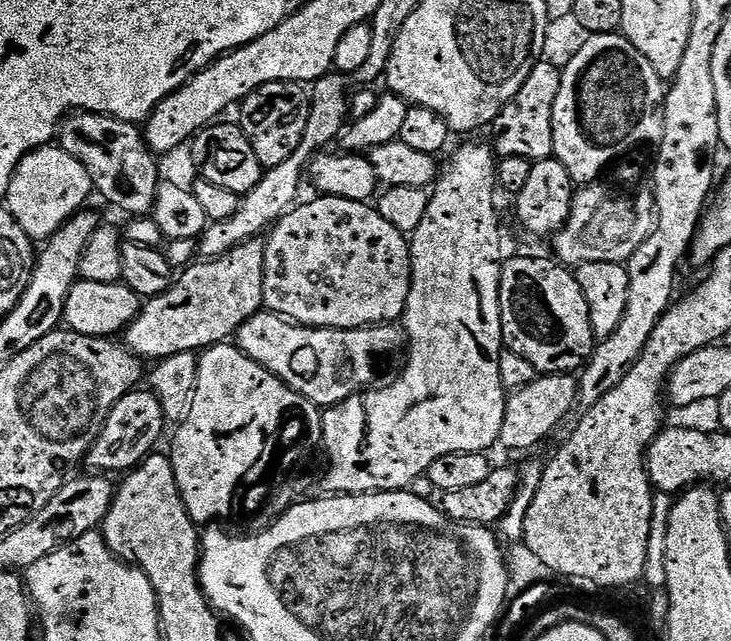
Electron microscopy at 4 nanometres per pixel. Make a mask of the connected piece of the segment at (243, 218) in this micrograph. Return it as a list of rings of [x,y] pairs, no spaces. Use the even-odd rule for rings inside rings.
[[[329,74],[321,80],[315,81],[310,95],[310,122],[306,122],[306,134],[302,134],[302,142],[282,166],[274,166],[265,171],[263,178],[254,186],[254,190],[243,193],[238,214],[234,218],[214,220],[198,238],[201,257],[204,260],[217,260],[219,256],[226,255],[242,242],[263,237],[269,230],[275,228],[276,223],[286,213],[297,207],[300,196],[300,183],[305,183],[306,173],[317,155],[325,151],[324,148],[331,140],[339,141],[342,133],[350,124],[350,93],[353,91],[351,80],[344,74]]]

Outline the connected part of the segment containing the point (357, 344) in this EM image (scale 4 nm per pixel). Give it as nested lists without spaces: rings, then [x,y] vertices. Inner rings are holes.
[[[267,310],[247,320],[236,331],[234,343],[283,384],[324,410],[379,385],[380,371],[388,363],[400,366],[406,359],[404,330],[395,323],[370,328],[305,328]]]

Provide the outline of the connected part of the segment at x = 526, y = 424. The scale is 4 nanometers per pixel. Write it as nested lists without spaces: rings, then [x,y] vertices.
[[[540,374],[530,386],[520,388],[507,397],[508,405],[502,418],[502,430],[499,443],[524,452],[535,444],[540,444],[568,415],[572,407],[577,407],[580,386],[577,377],[572,374]]]

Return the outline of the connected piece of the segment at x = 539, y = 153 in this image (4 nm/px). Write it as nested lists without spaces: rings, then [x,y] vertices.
[[[541,62],[530,70],[522,90],[496,115],[490,133],[496,139],[494,152],[497,157],[517,156],[530,161],[549,159],[554,153],[554,102],[558,102],[561,69]]]

